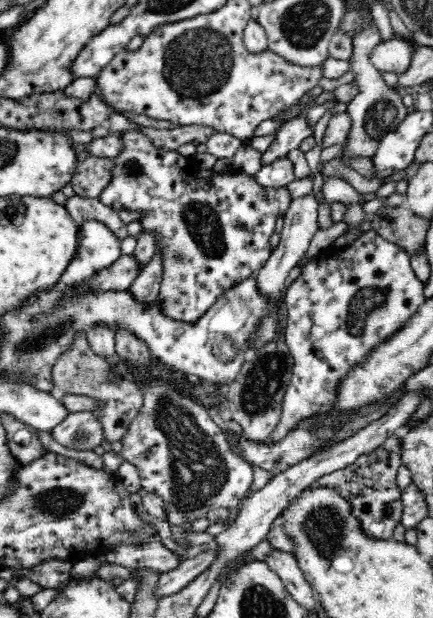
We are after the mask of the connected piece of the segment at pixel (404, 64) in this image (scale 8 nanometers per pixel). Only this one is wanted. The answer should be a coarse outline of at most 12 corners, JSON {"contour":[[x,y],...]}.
{"contour":[[399,35],[381,41],[370,61],[383,73],[407,70],[416,46]]}

